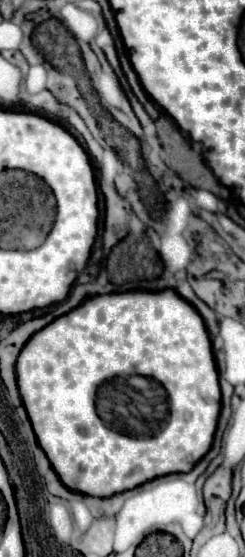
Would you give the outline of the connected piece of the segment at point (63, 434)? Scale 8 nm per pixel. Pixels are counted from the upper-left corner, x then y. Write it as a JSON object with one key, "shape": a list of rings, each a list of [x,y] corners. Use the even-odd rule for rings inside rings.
{"shape":[[[162,290],[162,292],[122,292],[122,294],[102,294],[102,296],[94,296],[88,298],[82,306],[70,310],[68,314],[56,318],[52,324],[48,324],[46,328],[42,328],[40,332],[36,332],[26,346],[22,348],[18,362],[16,362],[16,376],[18,376],[18,392],[22,396],[22,404],[28,412],[32,430],[36,434],[36,440],[40,444],[40,448],[46,452],[52,468],[56,470],[60,482],[70,488],[72,492],[80,492],[86,496],[96,496],[96,498],[110,498],[118,492],[124,490],[132,490],[148,480],[154,480],[158,476],[166,476],[166,474],[174,474],[174,472],[190,472],[192,466],[210,450],[212,446],[212,438],[214,438],[214,430],[216,430],[216,422],[218,422],[218,414],[220,414],[220,386],[218,386],[218,372],[216,372],[216,364],[214,364],[214,356],[212,356],[212,348],[210,348],[210,338],[206,332],[206,326],[200,318],[200,314],[186,302],[182,300],[174,290]],[[130,374],[140,374],[140,376],[148,376],[158,380],[166,392],[170,392],[170,424],[164,424],[164,428],[160,430],[158,436],[146,436],[146,438],[132,438],[132,436],[122,436],[118,432],[114,432],[112,428],[106,428],[102,424],[102,420],[96,414],[96,406],[94,406],[94,398],[96,398],[96,388],[98,384],[102,384],[104,380],[110,380],[114,376],[130,376]]]}

